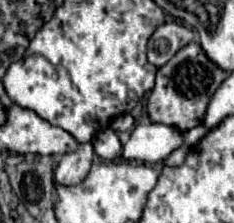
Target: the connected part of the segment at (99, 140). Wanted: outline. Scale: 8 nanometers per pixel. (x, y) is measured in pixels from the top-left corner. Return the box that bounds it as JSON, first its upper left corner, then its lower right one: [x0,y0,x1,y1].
[93,129,121,161]

